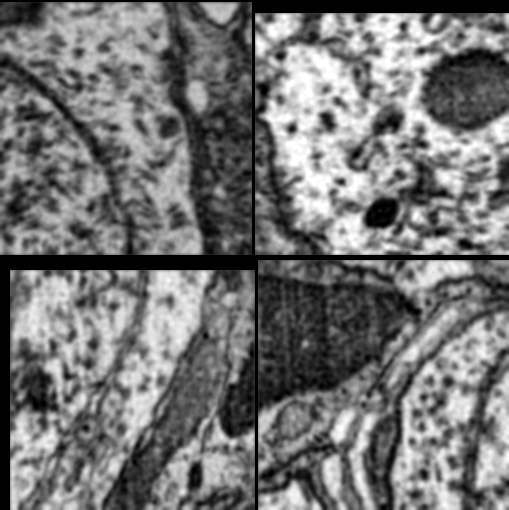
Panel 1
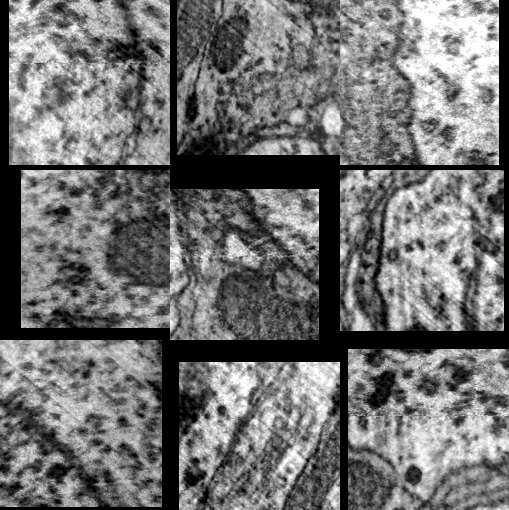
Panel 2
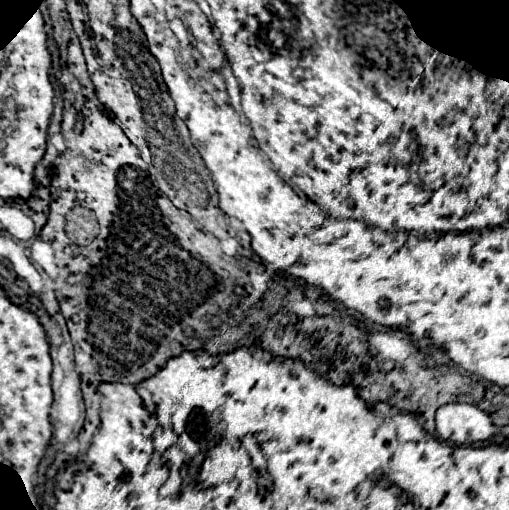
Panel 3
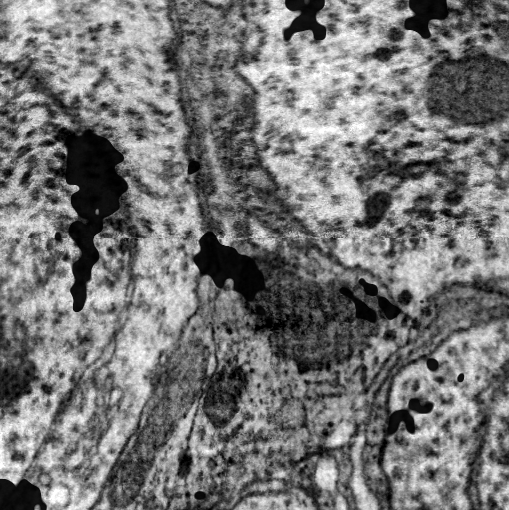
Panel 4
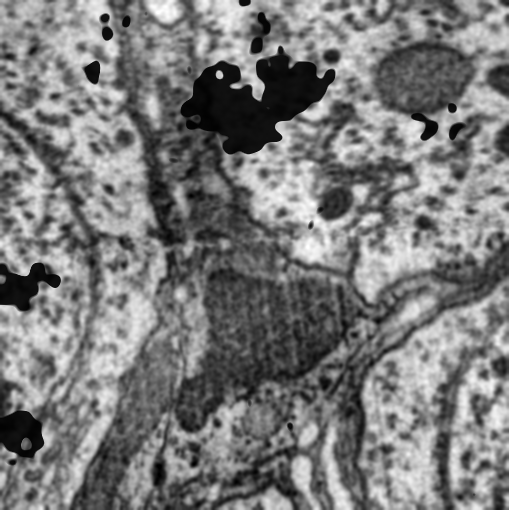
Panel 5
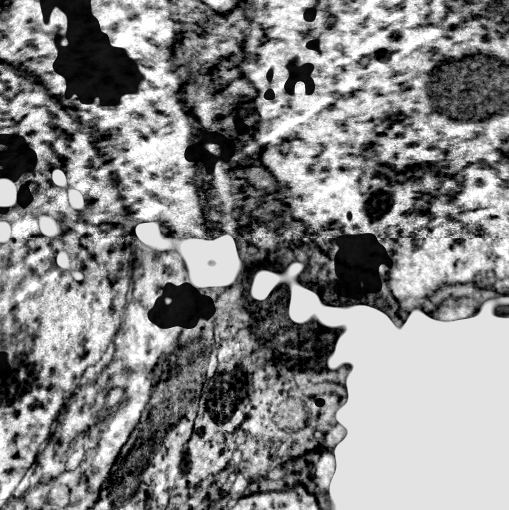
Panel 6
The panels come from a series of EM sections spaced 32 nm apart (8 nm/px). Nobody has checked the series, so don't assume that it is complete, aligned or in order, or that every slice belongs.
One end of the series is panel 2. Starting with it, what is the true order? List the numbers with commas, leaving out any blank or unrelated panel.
2, 4, 6, 5, 3, 1

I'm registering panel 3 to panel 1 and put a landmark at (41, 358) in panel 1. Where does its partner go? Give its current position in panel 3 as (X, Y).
(296, 62)

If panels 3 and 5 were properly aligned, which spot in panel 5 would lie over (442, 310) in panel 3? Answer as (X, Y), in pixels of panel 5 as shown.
(91, 91)

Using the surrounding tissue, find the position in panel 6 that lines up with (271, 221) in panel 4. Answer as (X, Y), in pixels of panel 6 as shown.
(271, 221)

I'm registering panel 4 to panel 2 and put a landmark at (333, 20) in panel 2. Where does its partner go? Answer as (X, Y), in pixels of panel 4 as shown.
(326, 376)

